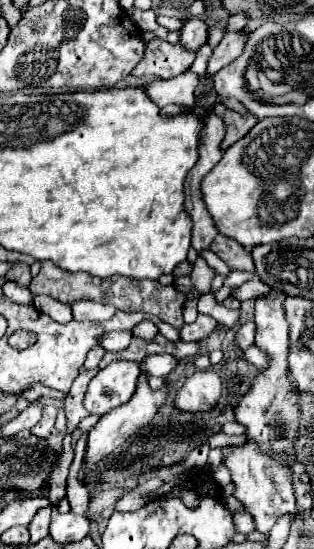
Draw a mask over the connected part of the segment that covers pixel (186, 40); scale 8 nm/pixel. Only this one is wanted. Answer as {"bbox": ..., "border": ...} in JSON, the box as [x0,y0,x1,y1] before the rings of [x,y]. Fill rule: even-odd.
{"bbox":[180,18,208,50],"border":[[[192,18],[186,20],[184,28],[182,28],[182,36],[180,36],[180,44],[188,50],[196,50],[198,46],[202,46],[208,38],[208,24],[202,18]]]}

